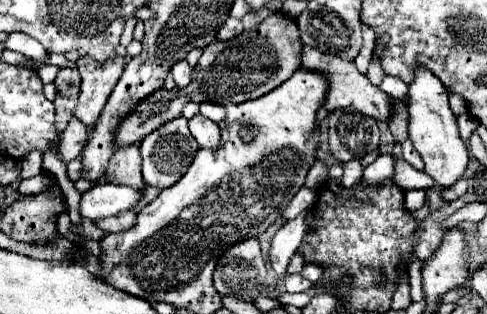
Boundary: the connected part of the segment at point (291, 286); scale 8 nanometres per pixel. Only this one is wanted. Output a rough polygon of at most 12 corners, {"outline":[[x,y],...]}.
{"outline":[[300,273],[286,275],[288,293],[304,293],[312,287]]}

